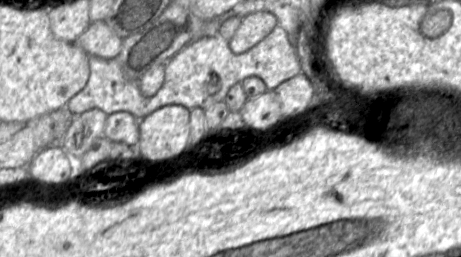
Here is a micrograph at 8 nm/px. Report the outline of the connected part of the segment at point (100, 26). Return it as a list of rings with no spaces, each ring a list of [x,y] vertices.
[[[100,20],[91,23],[75,44],[89,56],[113,59],[119,55],[122,41],[123,39],[116,35],[104,20]]]

